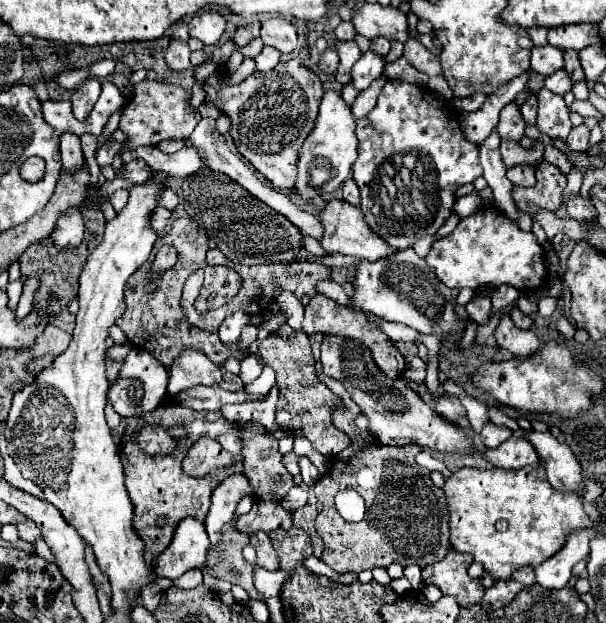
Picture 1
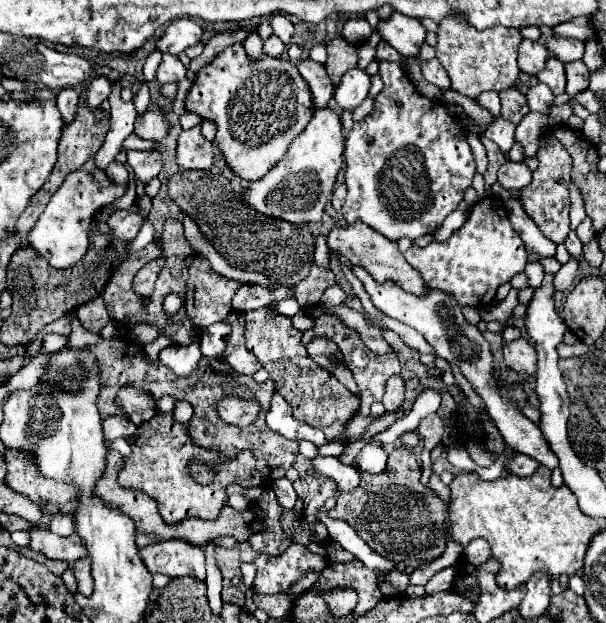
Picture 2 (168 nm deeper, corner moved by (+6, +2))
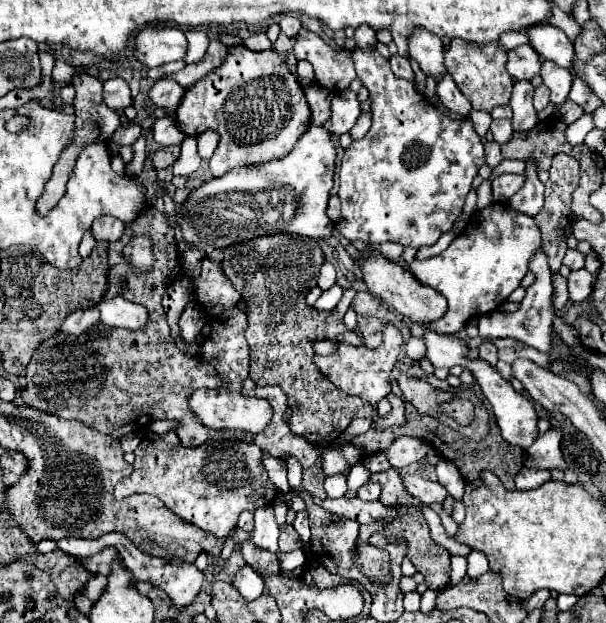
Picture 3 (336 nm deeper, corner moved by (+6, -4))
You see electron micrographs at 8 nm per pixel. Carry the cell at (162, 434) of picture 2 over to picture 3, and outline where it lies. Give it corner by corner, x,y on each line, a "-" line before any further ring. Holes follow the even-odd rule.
149,432
137,446
133,474
115,486
115,498
121,500
135,492
157,496
181,520
217,538
227,538
229,532
235,530
243,510
267,506
277,496
277,488
269,482
267,470
261,464
261,450
253,442
219,440
185,448
175,432

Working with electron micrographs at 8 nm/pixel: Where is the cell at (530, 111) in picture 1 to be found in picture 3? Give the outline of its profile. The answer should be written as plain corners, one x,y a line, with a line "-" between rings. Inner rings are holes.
533,158
525,160
527,168
525,168
525,176
527,182
525,186
509,200
509,206
521,214
529,214
535,216
541,206
543,206
543,184
537,178
537,162

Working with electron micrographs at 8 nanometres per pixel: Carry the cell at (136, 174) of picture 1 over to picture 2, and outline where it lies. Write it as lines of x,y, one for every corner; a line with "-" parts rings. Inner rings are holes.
127,150
127,164
135,172
135,176
141,182
149,182
161,172
161,152
159,150
145,150
145,152
135,152

